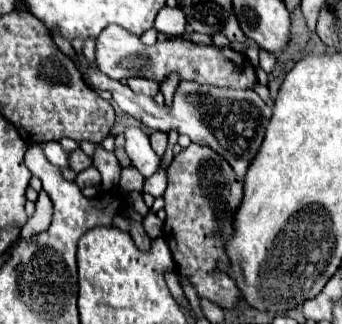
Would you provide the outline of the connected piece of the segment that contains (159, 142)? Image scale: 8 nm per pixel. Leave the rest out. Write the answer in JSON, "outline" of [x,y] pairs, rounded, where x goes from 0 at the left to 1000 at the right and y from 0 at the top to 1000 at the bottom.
{"outline":[[[444,407],[439,414],[439,438],[444,438],[444,457],[456,475],[480,475],[485,469],[485,444],[491,444],[491,420],[480,407]]]}

